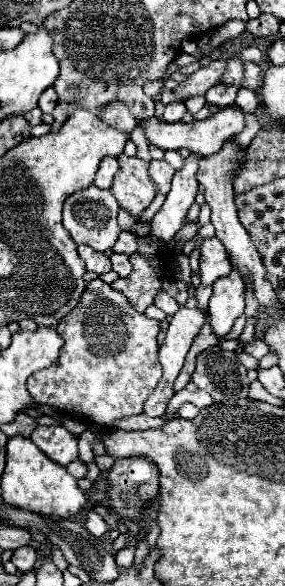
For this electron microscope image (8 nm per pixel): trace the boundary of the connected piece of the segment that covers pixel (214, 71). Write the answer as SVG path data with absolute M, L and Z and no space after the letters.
M220 58L220 60L210 62L206 68L200 68L198 72L194 72L186 82L180 82L180 86L176 90L176 98L186 100L190 96L204 96L206 90L220 84L220 76L224 74L226 64L228 64L228 60Z

